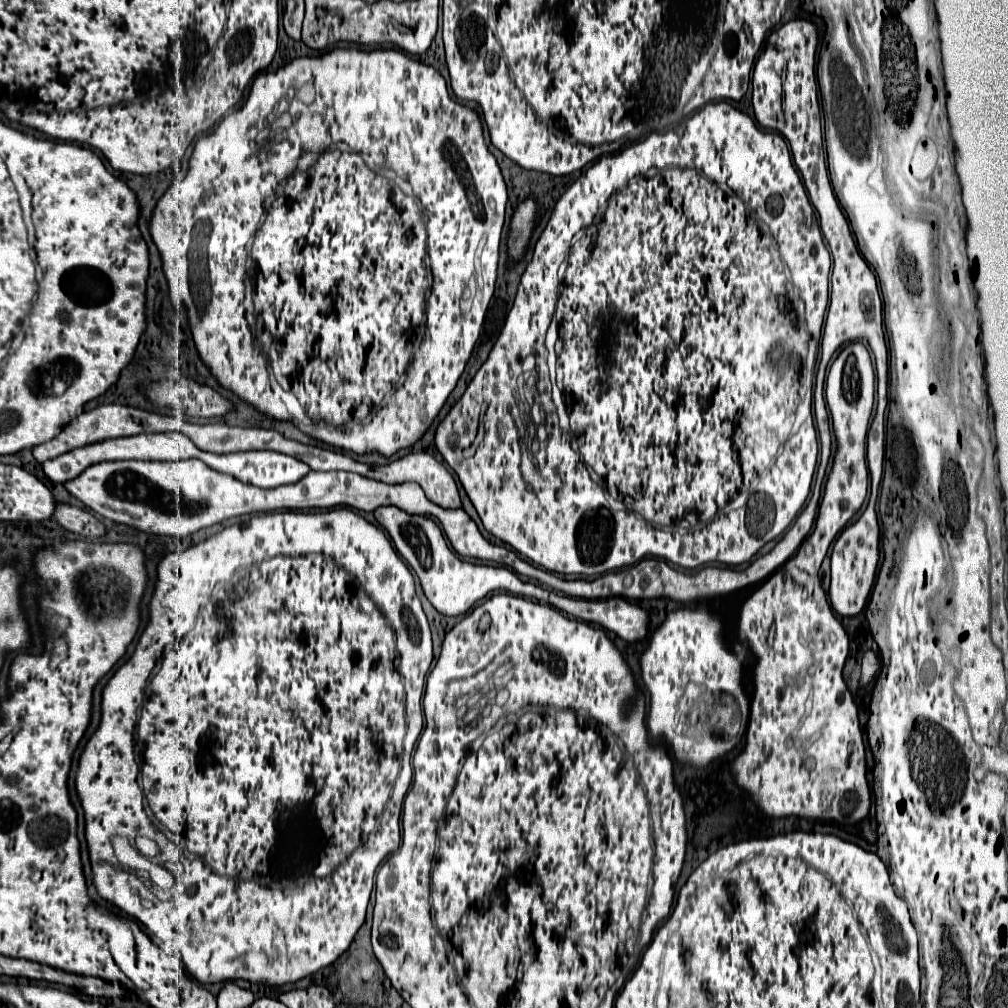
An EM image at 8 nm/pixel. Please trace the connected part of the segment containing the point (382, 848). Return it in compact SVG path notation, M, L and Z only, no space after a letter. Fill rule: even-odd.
M340 507L340 509L332 509L330 513L294 513L292 510L305 510L305 509L278 509L282 513L274 513L277 511L260 511L266 515L256 515L256 513L246 513L251 515L250 521L244 523L244 525L232 525L232 527L226 527L224 531L188 547L188 549L180 549L180 551L174 551L174 553L168 553L156 567L156 585L154 585L154 593L152 593L152 599L150 599L150 605L148 605L148 625L146 629L142 631L140 639L138 639L138 645L136 645L136 651L132 653L132 657L112 675L112 679L106 683L104 691L102 691L102 719L100 719L100 725L94 733L98 733L98 741L96 739L90 739L80 755L80 761L78 761L78 771L76 771L76 793L80 797L80 803L82 803L82 809L84 809L84 819L86 819L86 829L84 829L84 835L86 835L86 843L88 843L88 853L90 853L90 865L92 865L92 885L96 889L96 893L110 901L112 905L116 905L118 909L122 909L124 913L128 913L130 917L134 917L136 921L142 923L143 929L141 929L145 935L148 935L148 939L166 953L170 957L178 957L180 961L184 959L184 967L188 969L188 973L198 979L200 983L224 983L224 981L234 981L234 979L244 979L244 981L250 981L250 983L256 983L256 985L268 985L268 987L280 987L280 985L286 985L286 983L294 983L298 979L304 979L306 975L312 975L328 965L332 965L352 943L354 935L358 933L358 929L362 927L364 919L366 919L366 907L368 907L368 901L370 901L370 893L372 893L372 887L374 887L374 875L376 875L376 869L378 865L382 863L382 859L386 859L390 853L394 853L400 847L400 819L403 808L403 802L408 792L408 787L412 783L412 765L411 758L412 753L417 744L420 731L422 731L422 723L424 723L424 713L422 713L422 693L424 693L424 683L426 683L426 675L428 675L428 669L430 669L430 663L434 658L433 655L433 643L430 627L428 627L428 621L426 621L426 615L422 611L422 605L420 605L420 599L416 595L416 589L414 589L414 577L410 575L410 569L406 567L406 563L398 557L398 553L394 551L390 539L386 537L386 533L382 529L378 529L376 525L368 523L362 515L354 513L352 509L346 509L346 507ZM310 553L320 553L324 557L300 557L300 555L310 555ZM222 579L230 579L226 581L226 585L218 585L218 581ZM134 731L136 731L136 757L140 753L140 761L142 761L142 789L146 793L146 801L150 805L150 811L153 816L158 819L158 822L168 829L173 834L182 835L186 839L186 845L188 845L188 851L194 853L196 857L202 859L202 863L206 865L208 869L208 875L204 877L202 873L202 879L192 883L190 879L190 885L186 885L186 893L188 895L180 895L178 887L172 891L174 899L167 901L171 898L171 888L168 889L167 899L158 899L150 889L146 889L146 885L136 877L134 871L130 871L128 867L122 869L122 865L118 863L116 855L114 855L114 849L110 845L110 837L112 835L126 835L130 839L130 843L134 845L134 837L138 835L162 835L152 823L150 819L146 817L144 813L144 793L138 785L138 765L134 761ZM184 933L192 933L194 939L184 939Z

